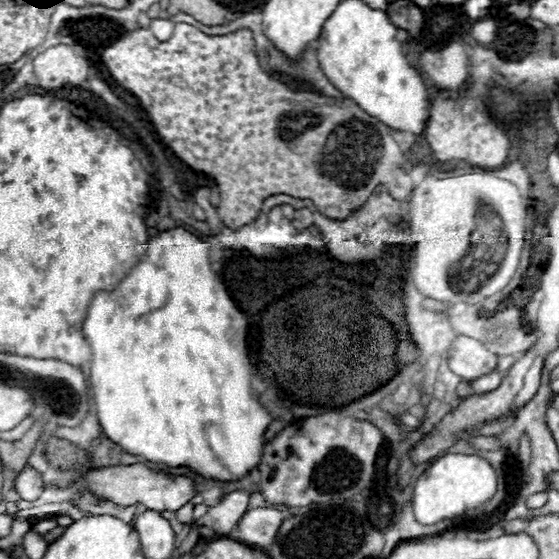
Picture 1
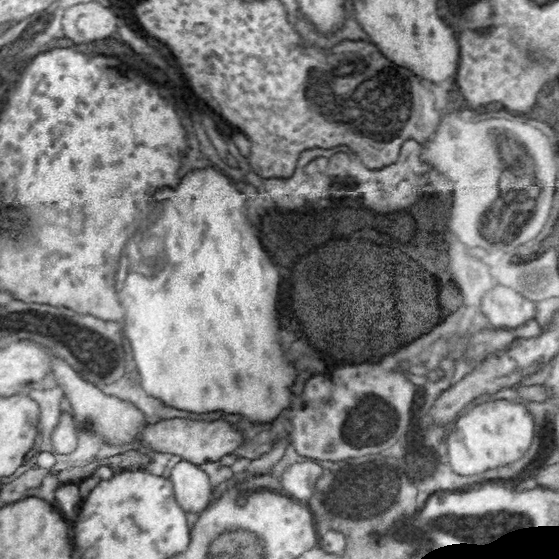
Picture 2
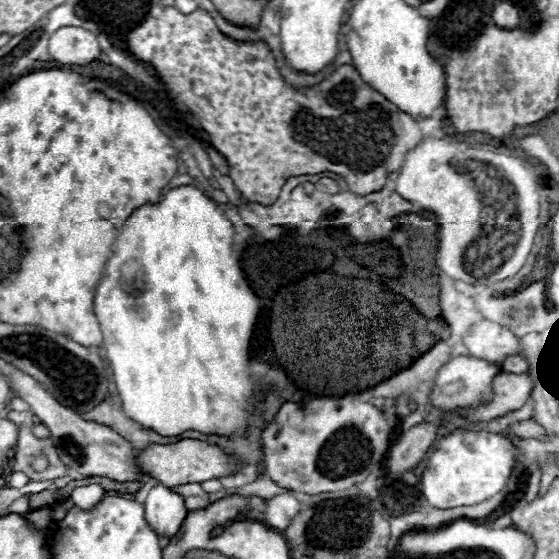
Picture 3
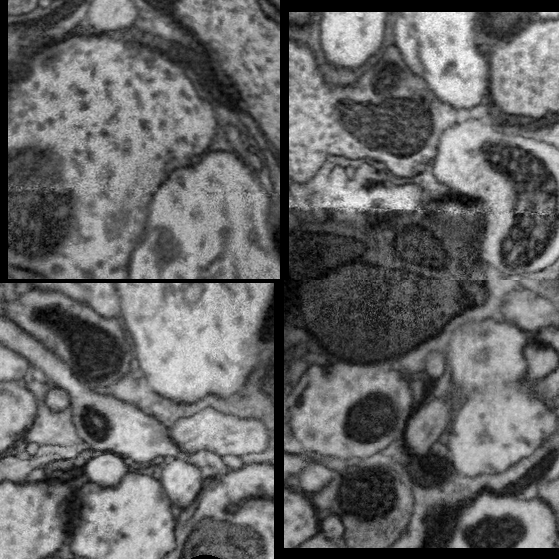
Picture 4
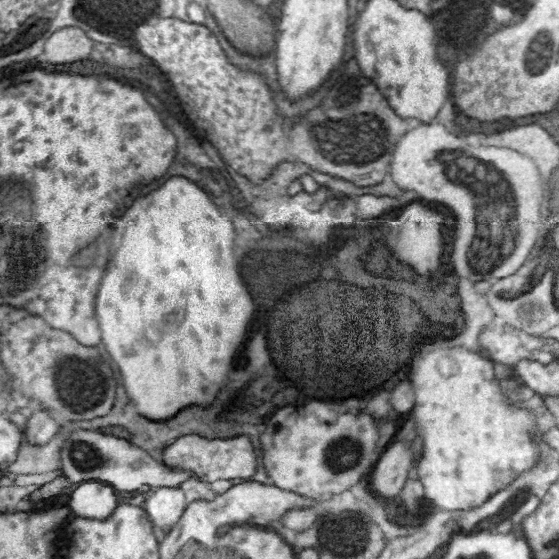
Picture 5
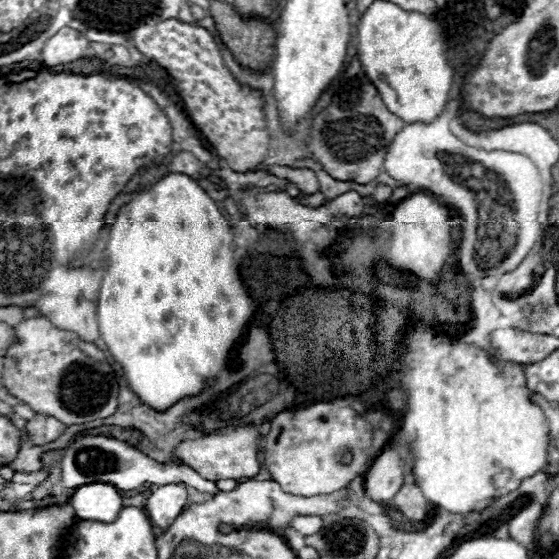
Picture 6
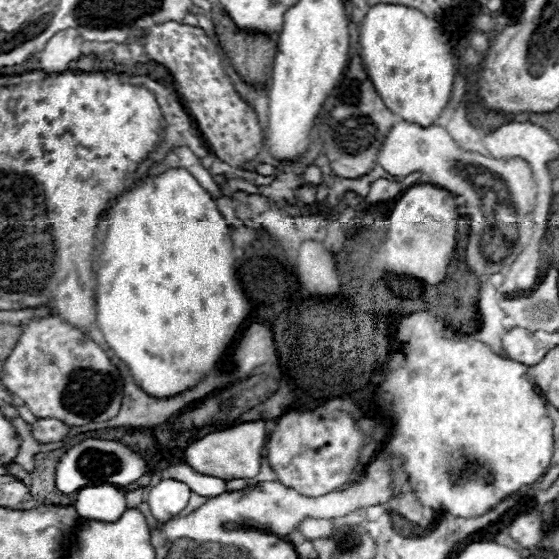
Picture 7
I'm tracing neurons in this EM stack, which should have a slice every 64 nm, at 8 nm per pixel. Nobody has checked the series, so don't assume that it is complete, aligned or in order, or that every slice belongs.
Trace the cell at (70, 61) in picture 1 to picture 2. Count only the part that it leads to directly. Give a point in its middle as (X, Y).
(85, 23)

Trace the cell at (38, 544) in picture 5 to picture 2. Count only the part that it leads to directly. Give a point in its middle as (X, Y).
(5, 550)

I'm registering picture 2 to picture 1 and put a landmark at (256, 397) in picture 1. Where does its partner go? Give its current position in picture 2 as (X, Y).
(289, 348)

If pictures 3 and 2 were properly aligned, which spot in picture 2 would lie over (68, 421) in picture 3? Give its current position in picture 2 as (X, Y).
(92, 399)

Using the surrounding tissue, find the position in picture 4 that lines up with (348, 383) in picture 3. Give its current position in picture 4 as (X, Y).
(377, 347)

